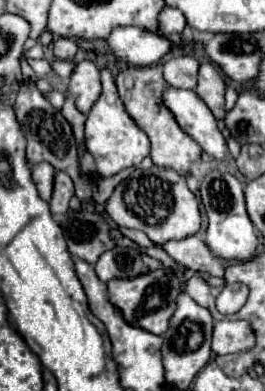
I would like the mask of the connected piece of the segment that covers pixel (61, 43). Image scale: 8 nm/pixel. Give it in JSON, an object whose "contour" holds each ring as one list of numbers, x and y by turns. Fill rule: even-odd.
{"contour":[[58,37,54,41,54,55,58,59,66,59,66,61,72,61,74,55,78,51,78,45,72,41,72,39,66,39,66,37]]}

